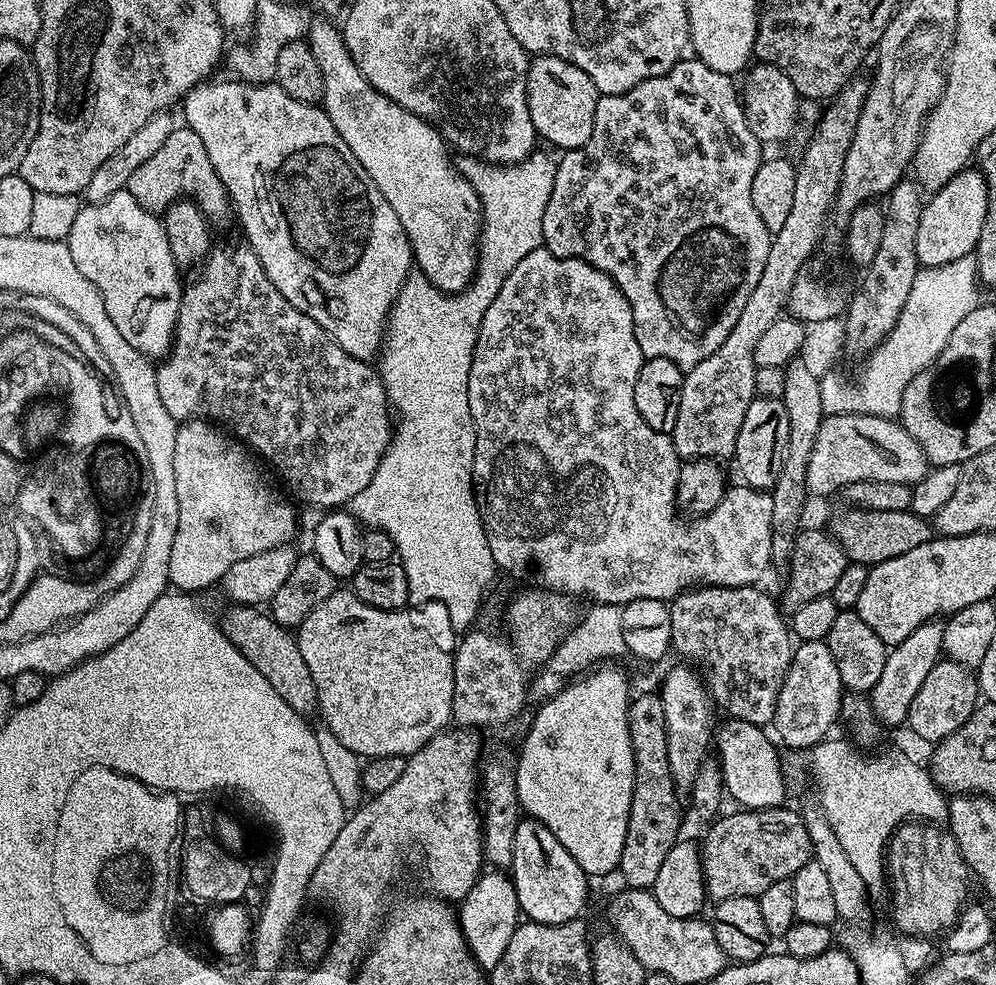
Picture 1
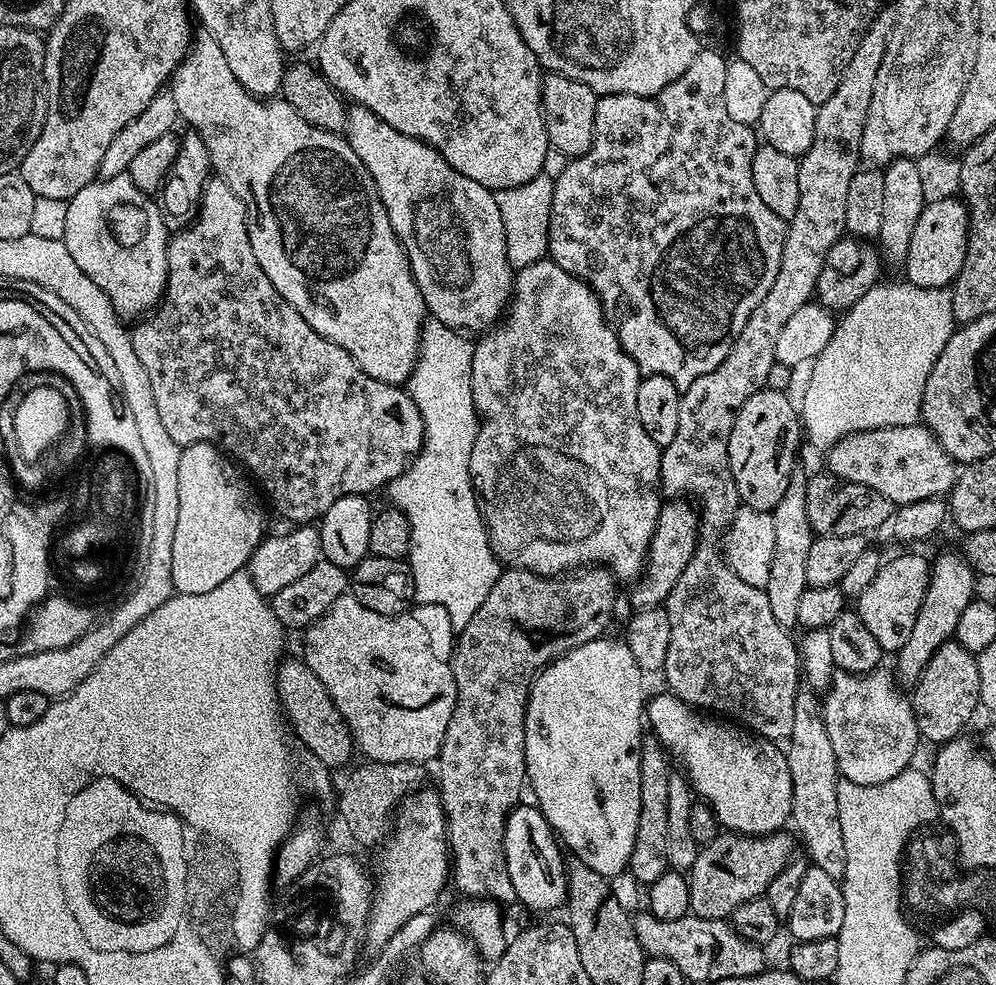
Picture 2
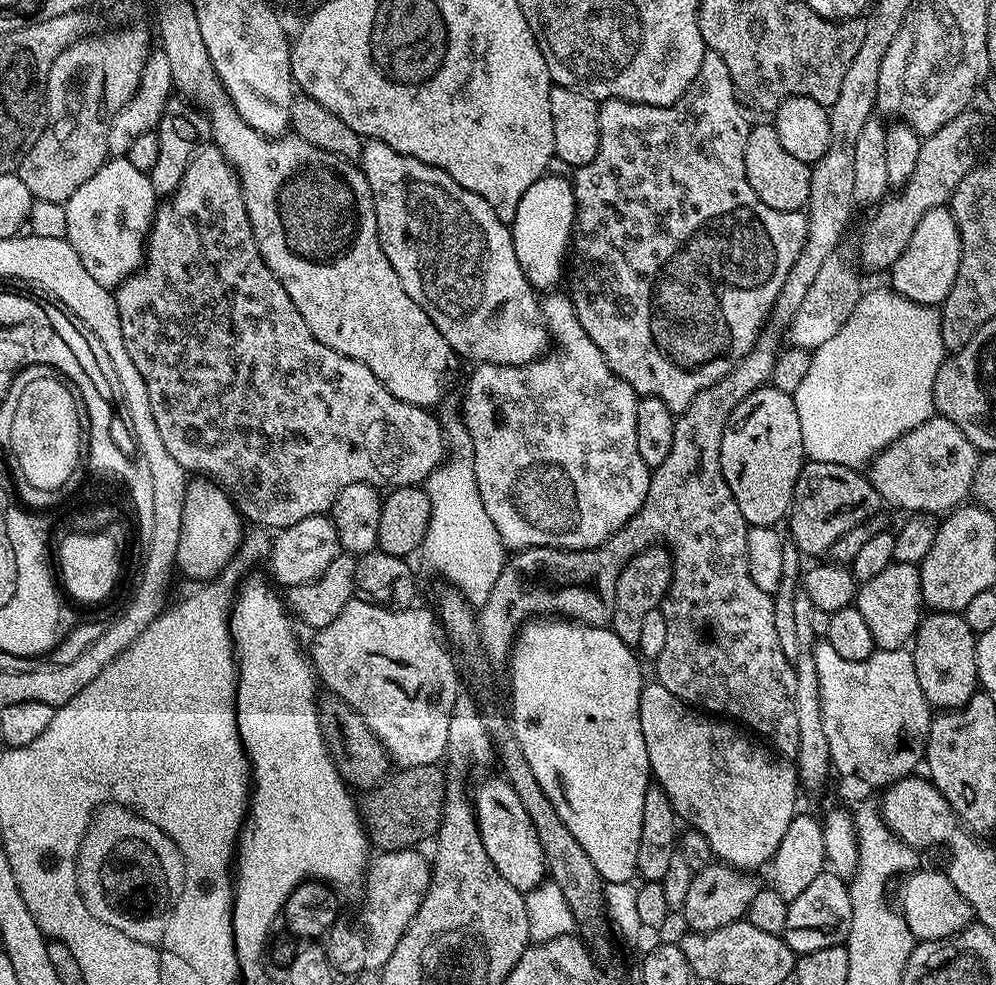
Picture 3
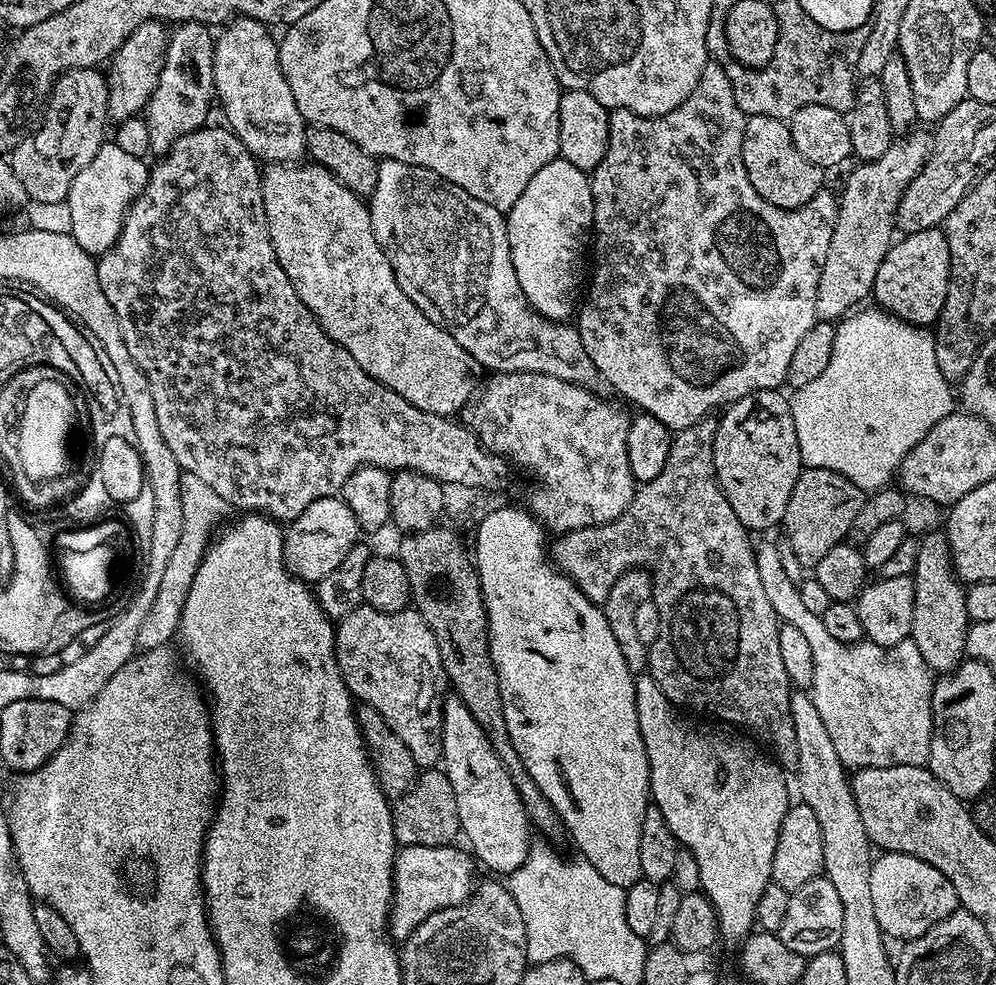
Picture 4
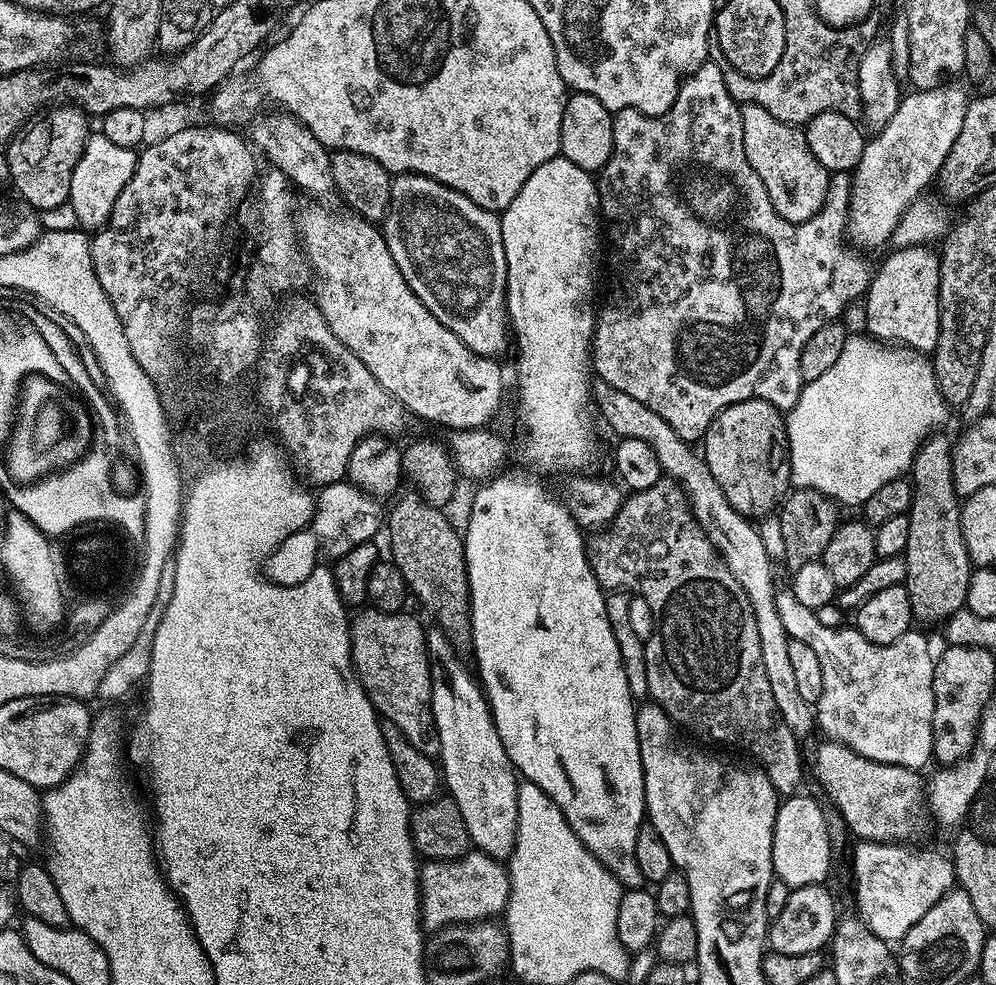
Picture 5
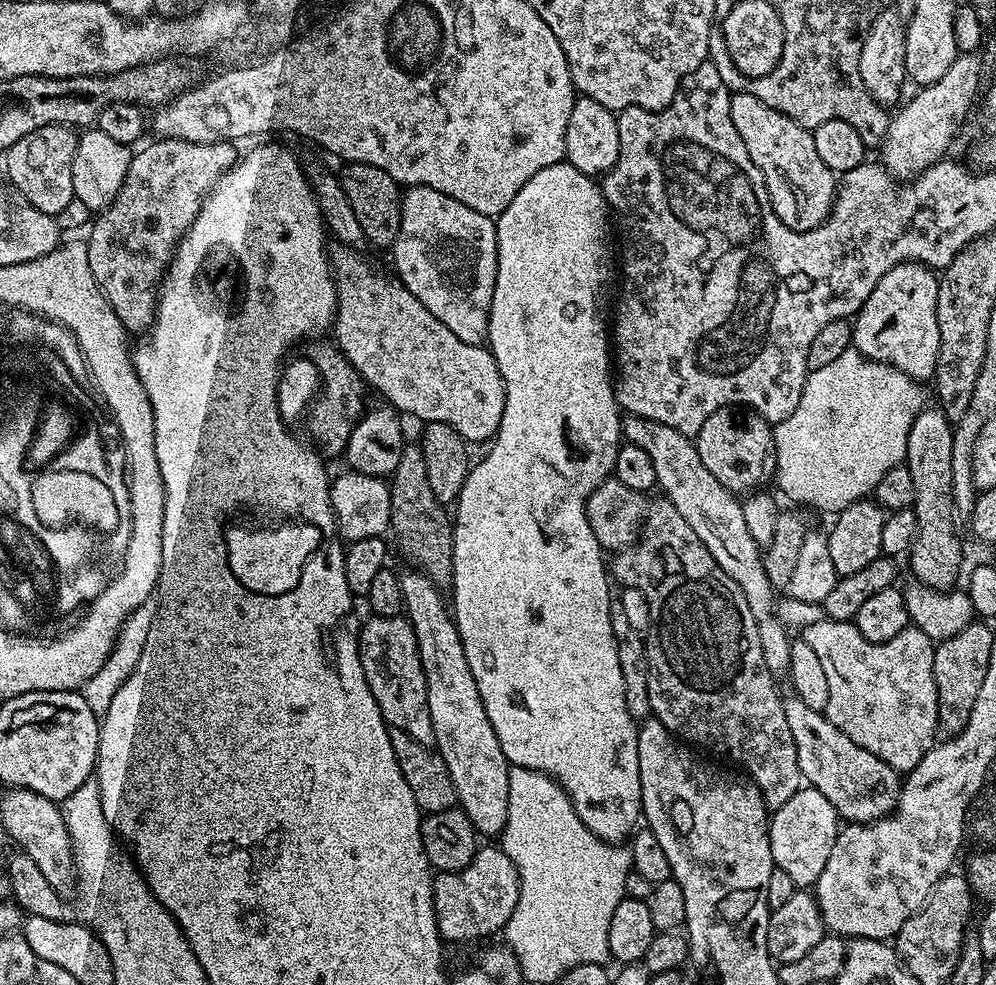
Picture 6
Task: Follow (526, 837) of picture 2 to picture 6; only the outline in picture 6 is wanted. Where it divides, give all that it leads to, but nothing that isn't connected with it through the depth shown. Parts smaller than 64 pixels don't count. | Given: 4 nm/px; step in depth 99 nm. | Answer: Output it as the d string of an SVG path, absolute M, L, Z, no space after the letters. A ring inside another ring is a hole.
M408 570L400 576L404 612L418 642L418 654L422 658L422 670L426 674L426 694L430 706L430 722L434 722L436 735L435 747L440 757L450 770L450 778L454 782L458 806L470 818L477 833L481 837L499 837L506 826L508 813L508 795L510 767L506 754L502 754L502 746L498 746L498 734L494 734L494 726L490 726L490 718L486 718L486 706L482 706L482 698L478 694L478 686L474 682L474 674L470 674L470 662L466 662L466 650L462 646L462 638L456 629L456 622L449 605L440 597L441 589L437 584L419 570Z

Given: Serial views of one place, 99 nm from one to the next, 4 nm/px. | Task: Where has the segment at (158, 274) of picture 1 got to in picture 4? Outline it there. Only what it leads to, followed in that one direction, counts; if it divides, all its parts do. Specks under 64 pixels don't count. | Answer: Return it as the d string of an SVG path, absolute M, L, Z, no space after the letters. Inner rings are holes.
M106 142L98 150L98 154L94 154L94 159L90 161L90 166L86 166L86 170L82 170L82 174L78 174L78 178L74 178L74 186L70 186L70 194L67 202L71 211L71 235L78 242L78 246L82 246L82 250L86 250L93 258L99 258L105 252L109 252L116 245L116 239L120 237L120 231L124 225L124 219L128 213L128 207L139 198L142 190L148 181L149 165L134 154L126 154L126 150L122 150L122 146L118 146L115 142Z

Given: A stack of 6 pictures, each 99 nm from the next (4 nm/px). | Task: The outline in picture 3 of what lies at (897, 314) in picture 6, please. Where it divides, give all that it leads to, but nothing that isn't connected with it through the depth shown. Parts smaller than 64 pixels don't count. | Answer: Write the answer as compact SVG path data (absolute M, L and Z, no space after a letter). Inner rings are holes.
M951 207L929 210L918 222L914 235L906 250L894 262L890 270L890 287L892 291L910 298L910 302L939 306L944 303L946 294L950 294L950 286L954 286L954 278L958 278L958 262L962 254L960 231L956 219L952 217Z

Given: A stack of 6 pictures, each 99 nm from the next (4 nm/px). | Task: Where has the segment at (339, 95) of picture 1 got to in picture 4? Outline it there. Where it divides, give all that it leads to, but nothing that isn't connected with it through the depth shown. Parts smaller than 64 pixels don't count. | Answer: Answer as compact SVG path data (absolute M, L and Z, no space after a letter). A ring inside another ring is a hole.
M397 160L379 161L378 182L370 197L368 213L374 238L378 246L382 246L406 298L410 298L430 322L442 326L466 354L474 357L481 369L488 368L489 373L537 372L585 386L597 383L596 367L590 362L590 354L586 354L576 327L541 316L532 309L526 294L522 294L510 258L505 213L486 206L486 202L478 202L478 198L470 198L462 186L446 182L446 178L434 174L434 170Z

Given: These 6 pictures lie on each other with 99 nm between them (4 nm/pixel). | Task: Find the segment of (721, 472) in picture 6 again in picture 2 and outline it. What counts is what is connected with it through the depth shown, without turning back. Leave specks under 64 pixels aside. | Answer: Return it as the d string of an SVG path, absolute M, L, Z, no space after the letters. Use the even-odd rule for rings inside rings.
M763 388L751 395L742 406L742 410L738 412L730 434L727 456L730 458L731 474L734 475L741 503L745 507L758 509L760 512L772 511L778 504L789 486L792 472L798 462L796 454L800 440L802 444L802 420L797 405L795 408L789 398L787 393L769 388Z

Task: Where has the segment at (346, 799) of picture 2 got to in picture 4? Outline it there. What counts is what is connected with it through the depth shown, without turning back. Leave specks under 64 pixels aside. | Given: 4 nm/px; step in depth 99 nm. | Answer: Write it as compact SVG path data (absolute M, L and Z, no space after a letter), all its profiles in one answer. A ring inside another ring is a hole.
M424 770L416 777L412 789L405 796L395 801L392 809L394 834L401 845L417 844L418 846L449 846L455 836L461 835L458 818L458 802L454 802L454 786L450 786L450 778L442 770Z

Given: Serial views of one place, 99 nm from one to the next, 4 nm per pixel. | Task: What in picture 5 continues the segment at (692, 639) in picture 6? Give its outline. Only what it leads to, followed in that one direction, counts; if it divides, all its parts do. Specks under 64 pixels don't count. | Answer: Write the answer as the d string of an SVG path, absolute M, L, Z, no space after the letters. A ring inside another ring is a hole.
M661 478L650 490L631 493L616 517L587 537L586 551L601 588L627 590L646 598L650 614L654 614L656 625L644 646L648 696L681 729L709 736L720 744L741 744L764 769L781 797L793 795L804 776L801 741L778 714L778 702L774 702L762 664L758 622L750 598L696 520L684 488L672 478Z

